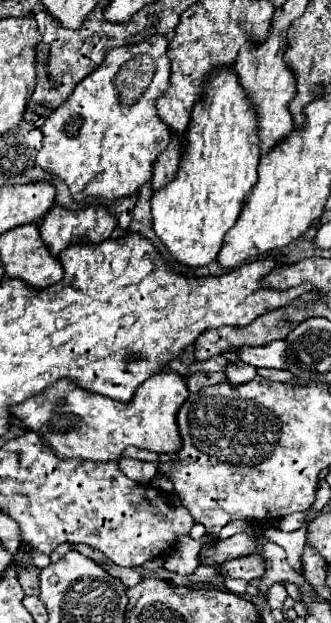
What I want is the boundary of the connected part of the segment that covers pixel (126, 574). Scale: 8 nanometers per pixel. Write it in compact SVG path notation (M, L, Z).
M73 545L73 549L75 551L79 551L81 555L85 555L85 557L89 557L89 559L93 559L95 563L99 563L111 577L117 577L125 587L133 587L133 585L137 585L139 583L139 579L141 579L141 575L137 573L137 569L125 569L125 567L117 567L117 565L113 565L105 555L101 555L99 551L95 551L95 549L91 549L89 545Z

